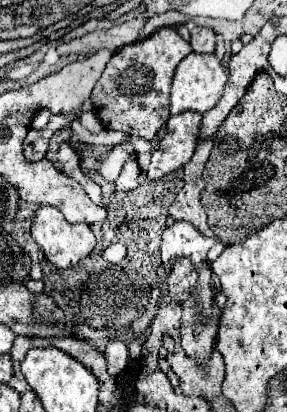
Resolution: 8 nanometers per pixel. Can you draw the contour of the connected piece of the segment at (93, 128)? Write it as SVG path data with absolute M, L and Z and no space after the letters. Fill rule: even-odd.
M84 112L84 114L80 116L80 122L82 122L90 132L94 132L94 134L98 134L98 132L102 130L102 122L98 120L96 112Z

